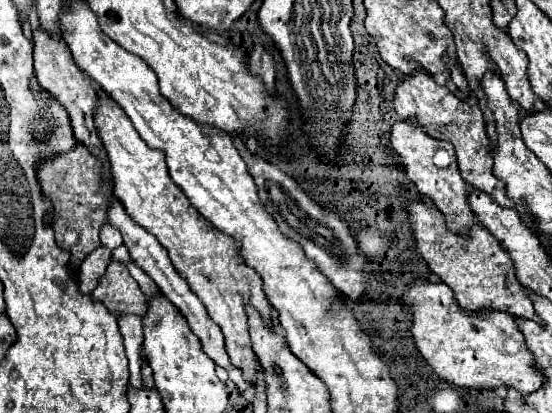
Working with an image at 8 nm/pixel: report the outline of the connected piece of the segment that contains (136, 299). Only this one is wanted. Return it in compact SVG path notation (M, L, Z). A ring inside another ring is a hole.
M117 262L117 266L107 266L107 272L99 278L99 284L91 292L95 302L103 302L113 316L141 316L145 312L145 298L137 280L129 270Z

